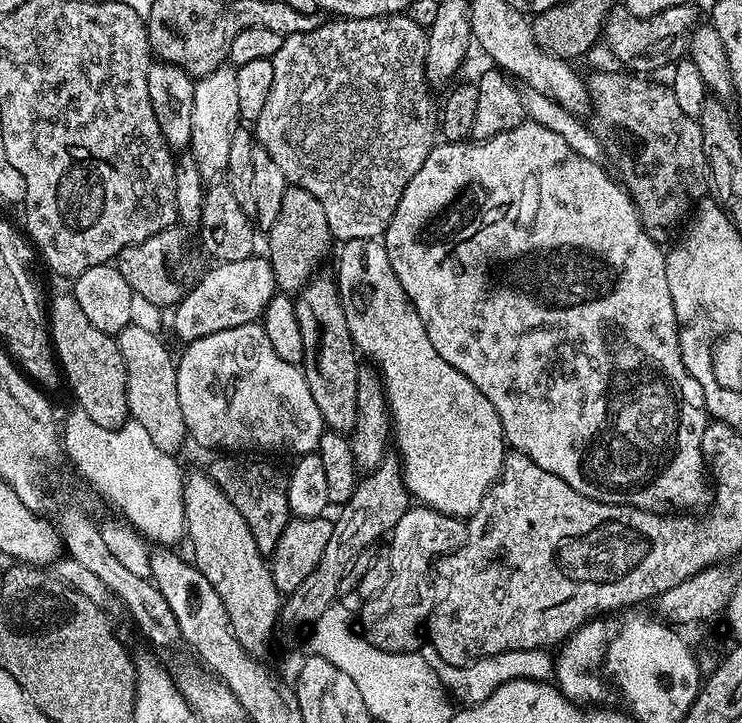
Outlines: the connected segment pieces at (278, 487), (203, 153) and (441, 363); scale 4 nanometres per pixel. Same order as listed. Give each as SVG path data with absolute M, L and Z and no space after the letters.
M220 454L210 467L210 475L215 484L234 502L234 510L246 518L254 542L258 542L261 554L271 554L286 530L292 511L288 505L288 481L285 473L279 472L272 464L264 460L247 460L244 454Z
M221 66L210 74L199 77L194 90L194 110L190 116L190 153L197 162L198 171L205 182L223 177L227 173L232 133L240 123L236 68Z
M358 238L343 241L339 247L334 279L340 289L346 326L350 326L350 338L356 343L357 353L363 359L365 356L368 359L365 361L371 362L380 373L384 396L388 400L390 436L397 448L409 497L443 516L467 518L475 512L504 470L506 441L498 410L490 406L490 398L483 396L466 374L454 370L454 366L430 346L430 334L426 334L418 310L410 302L406 290L402 290L402 282L398 282L394 266L390 266L383 243L379 239Z

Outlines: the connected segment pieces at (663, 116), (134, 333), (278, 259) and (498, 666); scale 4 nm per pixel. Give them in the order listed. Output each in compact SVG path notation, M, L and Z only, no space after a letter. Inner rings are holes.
M596 70L591 74L592 77L587 77L586 83L588 85L588 98L590 101L591 111L596 111L596 117L590 120L591 127L594 129L597 136L604 141L607 159L612 160L611 167L616 167L615 175L618 177L619 183L622 185L625 192L632 197L636 204L636 209L640 215L642 226L646 230L646 234L650 234L650 238L654 238L658 242L664 242L668 236L668 228L672 228L680 219L687 217L689 213L695 209L696 205L701 200L705 199L710 192L710 181L708 179L708 163L706 162L706 150L702 142L702 130L700 129L699 119L695 116L688 116L685 111L678 106L677 99L674 98L671 87L667 83L651 84L651 79L645 78L640 74L629 74L627 71L619 70Z
M134 324L124 327L116 336L123 366L127 372L126 400L129 417L140 423L146 434L150 434L150 439L154 441L154 446L158 446L158 450L176 454L179 453L178 450L183 446L184 440L189 439L189 434L186 422L182 418L182 402L178 402L176 362L173 356L171 358L162 339L160 334L145 331Z
M295 186L288 187L282 194L282 208L278 210L278 218L274 218L274 226L267 229L266 236L266 255L274 270L277 289L284 294L299 292L319 269L316 267L323 262L328 247L334 244L332 231L326 222L326 210L322 210L322 202L318 202L314 194Z
M423 643L419 648L420 657L437 674L448 694L461 705L472 707L478 702L485 701L498 688L508 681L514 680L543 680L549 681L555 675L555 659L553 655L542 648L534 650L506 651L498 655L486 656L480 660L471 661L466 665L446 662L438 655L434 646Z

